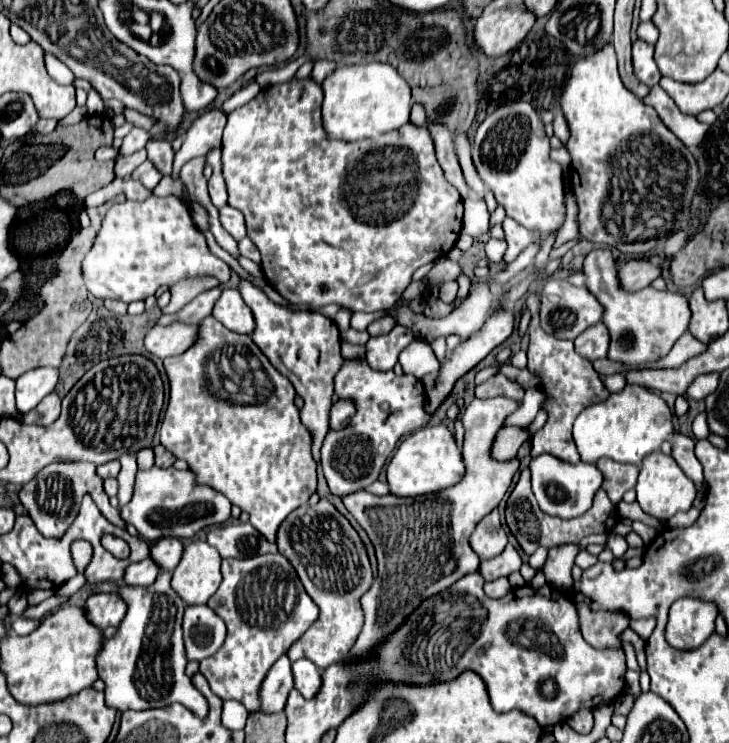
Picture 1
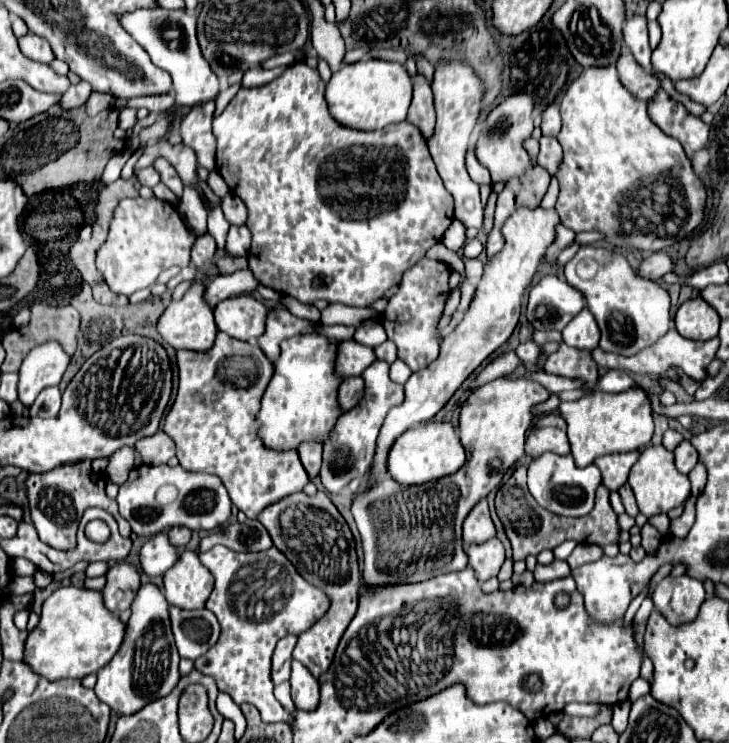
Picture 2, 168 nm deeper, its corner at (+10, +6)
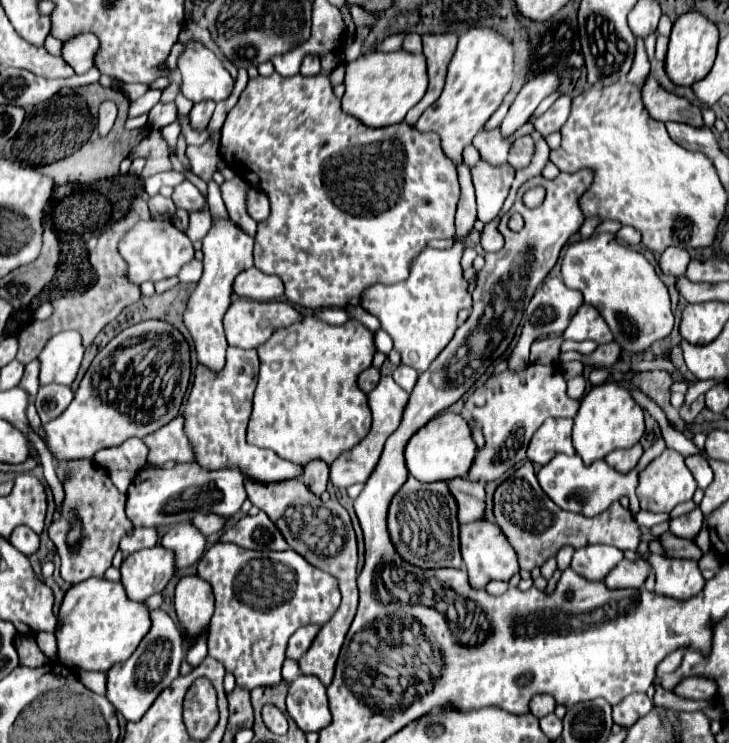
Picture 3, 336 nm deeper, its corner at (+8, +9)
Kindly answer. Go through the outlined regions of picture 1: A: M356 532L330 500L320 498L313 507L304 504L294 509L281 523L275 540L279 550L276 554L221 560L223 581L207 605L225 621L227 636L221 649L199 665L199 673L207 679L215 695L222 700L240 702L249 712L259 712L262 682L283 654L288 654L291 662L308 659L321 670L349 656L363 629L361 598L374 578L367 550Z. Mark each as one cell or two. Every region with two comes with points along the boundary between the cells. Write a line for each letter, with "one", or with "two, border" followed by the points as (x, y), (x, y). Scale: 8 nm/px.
A: two, border (279, 551), (291, 564), (307, 595), (319, 609), (317, 618), (287, 649), (287, 653)

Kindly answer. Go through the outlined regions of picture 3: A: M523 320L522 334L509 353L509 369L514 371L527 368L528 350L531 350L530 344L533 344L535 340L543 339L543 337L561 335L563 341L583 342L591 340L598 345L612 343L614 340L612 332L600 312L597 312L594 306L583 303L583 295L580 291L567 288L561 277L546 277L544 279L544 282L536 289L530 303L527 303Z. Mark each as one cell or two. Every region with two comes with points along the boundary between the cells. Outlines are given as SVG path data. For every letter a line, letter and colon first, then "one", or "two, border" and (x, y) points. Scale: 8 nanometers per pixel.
A: two, border (583, 303), (575, 311), (561, 335)

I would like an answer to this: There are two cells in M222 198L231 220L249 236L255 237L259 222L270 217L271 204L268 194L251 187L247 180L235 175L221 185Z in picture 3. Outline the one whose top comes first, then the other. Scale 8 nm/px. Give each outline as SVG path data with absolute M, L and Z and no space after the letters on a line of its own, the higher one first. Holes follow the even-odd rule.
M235 175L221 185L221 193L231 220L235 221L235 224L244 229L249 236L255 237L258 221L250 216L247 206L247 194L250 188L251 184L248 184L247 180Z
M251 187L247 194L248 212L254 220L263 222L264 219L270 217L271 204L268 194L256 187Z

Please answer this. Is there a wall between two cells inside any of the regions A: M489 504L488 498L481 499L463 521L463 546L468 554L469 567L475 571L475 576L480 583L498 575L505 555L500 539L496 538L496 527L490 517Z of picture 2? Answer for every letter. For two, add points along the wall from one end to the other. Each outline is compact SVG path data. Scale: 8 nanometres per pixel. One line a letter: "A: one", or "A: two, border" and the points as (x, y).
A: two, border (495, 537), (480, 542), (465, 546)

